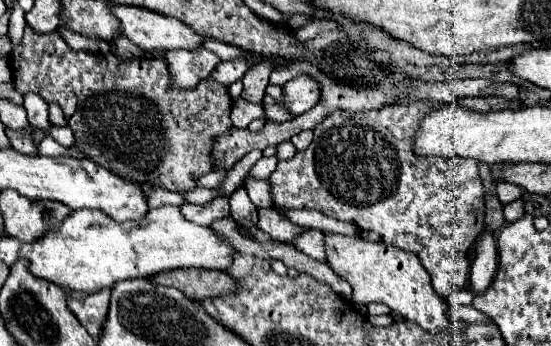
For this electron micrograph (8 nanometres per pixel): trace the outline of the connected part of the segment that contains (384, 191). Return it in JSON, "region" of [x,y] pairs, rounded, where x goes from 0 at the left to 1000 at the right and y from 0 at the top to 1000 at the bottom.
{"region":[[[717,301],[706,312],[688,312],[688,318],[670,318],[670,324],[604,324],[597,329],[575,370],[572,370],[572,399],[568,416],[561,416],[557,434],[550,439],[535,439],[532,457],[525,462],[506,462],[499,497],[488,509],[492,526],[492,561],[495,561],[495,590],[514,595],[514,601],[564,601],[564,607],[579,607],[593,624],[604,624],[612,636],[626,636],[626,642],[641,642],[648,647],[655,665],[677,665],[684,676],[691,676],[691,694],[699,705],[742,723],[750,734],[757,734],[771,769],[771,780],[782,798],[782,821],[786,838],[797,855],[815,855],[815,844],[837,838],[851,827],[851,723],[862,699],[862,688],[880,665],[880,584],[877,584],[877,532],[869,520],[869,474],[862,462],[844,462],[844,457],[764,457],[750,439],[746,422],[746,387],[757,376],[757,358],[764,353],[764,335],[771,335],[771,324],[786,318],[786,312],[800,312],[808,301]]]}

